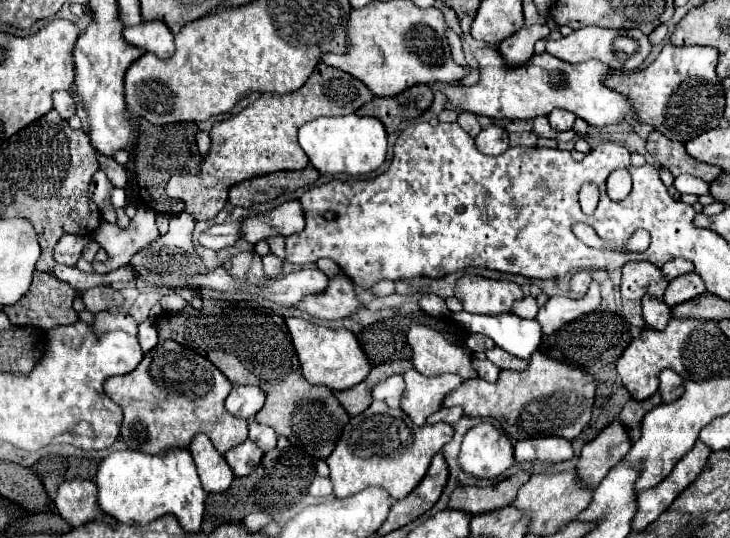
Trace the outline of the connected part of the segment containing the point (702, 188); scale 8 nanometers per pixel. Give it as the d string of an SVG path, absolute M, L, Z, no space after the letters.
M679 175L679 177L675 177L673 187L679 193L693 193L693 195L707 195L709 193L709 183L699 181L693 175Z

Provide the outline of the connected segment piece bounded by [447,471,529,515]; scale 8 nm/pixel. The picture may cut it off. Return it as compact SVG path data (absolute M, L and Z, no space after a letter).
M519 471L517 475L499 481L489 487L477 487L477 485L467 485L467 487L457 487L449 495L447 509L455 511L467 511L469 515L481 515L481 513L491 513L499 511L507 505L517 495L517 489L529 479L529 473Z

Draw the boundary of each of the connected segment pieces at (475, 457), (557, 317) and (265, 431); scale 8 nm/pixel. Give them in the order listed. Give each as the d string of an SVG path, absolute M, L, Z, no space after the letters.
M479 423L463 437L459 467L475 477L493 479L513 465L513 445L489 423Z
M593 281L587 295L581 299L571 299L571 297L561 297L561 295L551 297L549 303L539 309L537 321L541 323L543 333L551 335L557 329L561 329L563 325L567 325L569 321L595 311L599 305L601 305L599 285Z
M249 421L249 439L255 441L263 451L271 451L277 443L275 431L271 427L255 423L255 421Z

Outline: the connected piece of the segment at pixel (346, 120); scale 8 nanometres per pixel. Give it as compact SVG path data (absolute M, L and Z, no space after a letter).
M323 117L313 119L299 129L299 145L307 153L311 165L323 175L367 175L371 171L377 171L385 161L387 133L381 121L377 121L375 117Z

